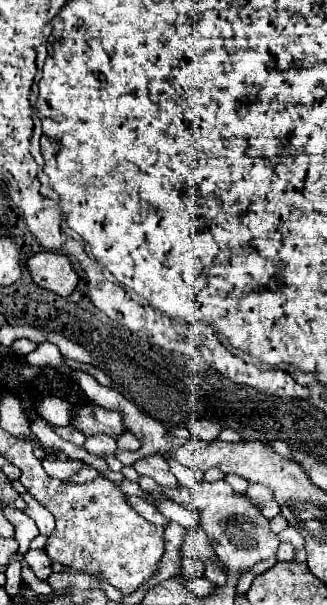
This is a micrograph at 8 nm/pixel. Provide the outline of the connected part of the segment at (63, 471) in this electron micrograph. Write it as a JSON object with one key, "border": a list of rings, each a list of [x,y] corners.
{"border":[[[44,459],[42,461],[42,467],[46,469],[46,473],[50,477],[56,477],[56,479],[70,479],[76,471],[80,471],[84,467],[84,461],[80,459]]]}

